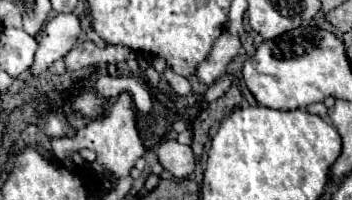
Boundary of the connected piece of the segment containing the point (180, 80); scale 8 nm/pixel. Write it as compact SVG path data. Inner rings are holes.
M165 67L163 77L165 77L165 79L167 79L167 83L173 87L173 91L175 91L175 93L179 93L179 95L189 95L189 93L191 93L191 85L189 85L189 81L187 81L185 77L177 75L171 67Z

